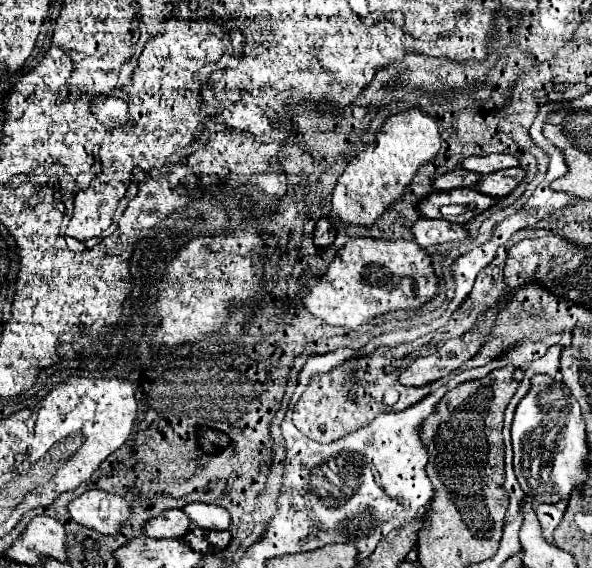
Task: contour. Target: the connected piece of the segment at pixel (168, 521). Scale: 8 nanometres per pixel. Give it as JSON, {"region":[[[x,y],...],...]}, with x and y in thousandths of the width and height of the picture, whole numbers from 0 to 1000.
{"region":[[[282,898],[269,912],[258,912],[245,926],[245,940],[255,947],[309,947],[329,926],[309,898]]]}

